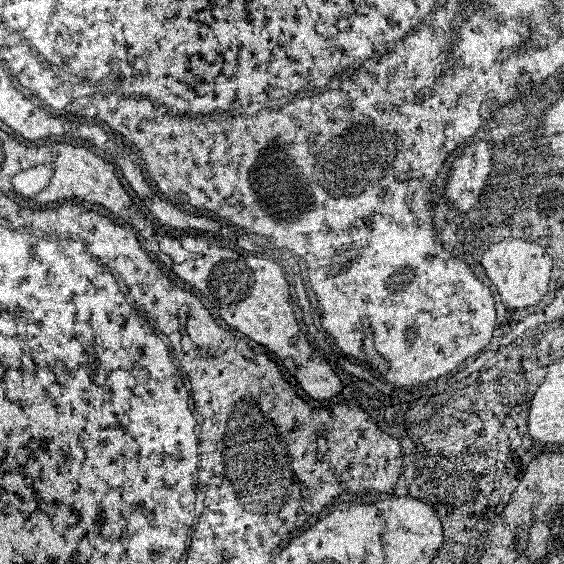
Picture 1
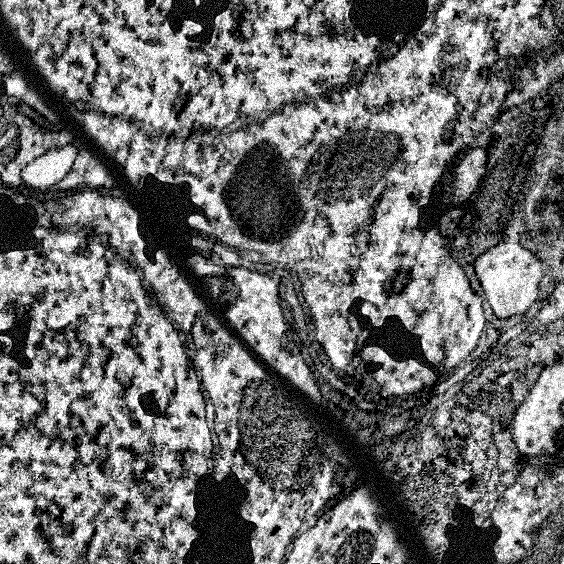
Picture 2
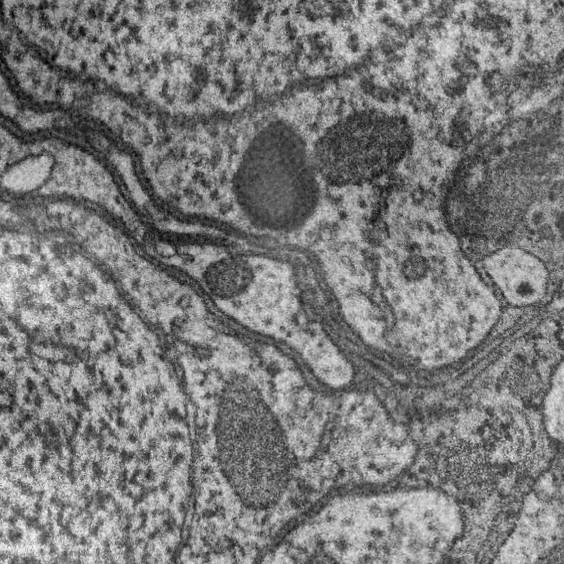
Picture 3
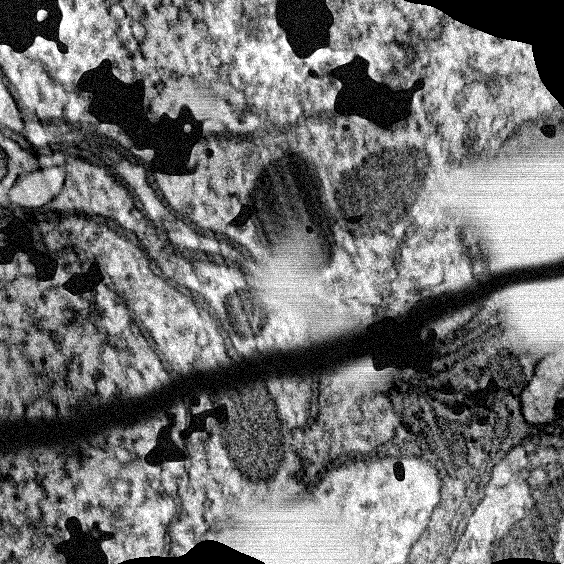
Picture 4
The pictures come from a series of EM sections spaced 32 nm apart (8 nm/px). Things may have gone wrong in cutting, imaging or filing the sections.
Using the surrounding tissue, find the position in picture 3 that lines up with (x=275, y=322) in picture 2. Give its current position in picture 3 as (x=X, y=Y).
(x=291, y=304)

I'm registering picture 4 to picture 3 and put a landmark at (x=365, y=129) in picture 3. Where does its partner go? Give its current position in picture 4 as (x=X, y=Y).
(x=380, y=173)

